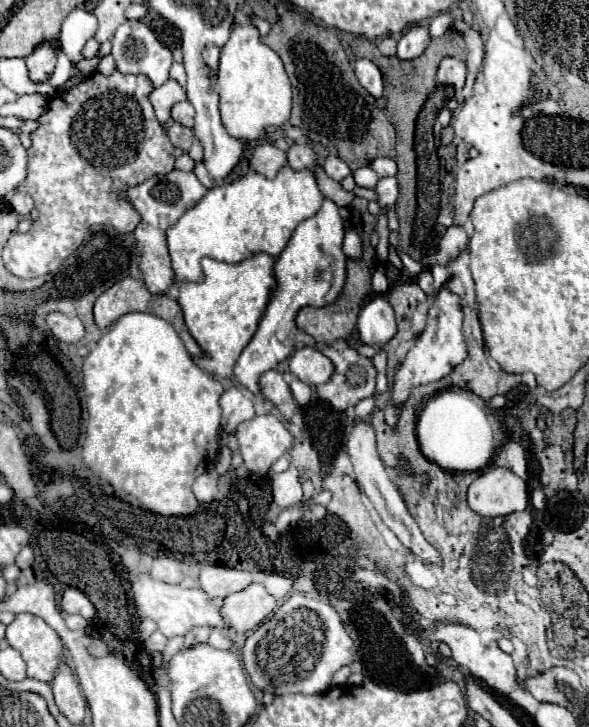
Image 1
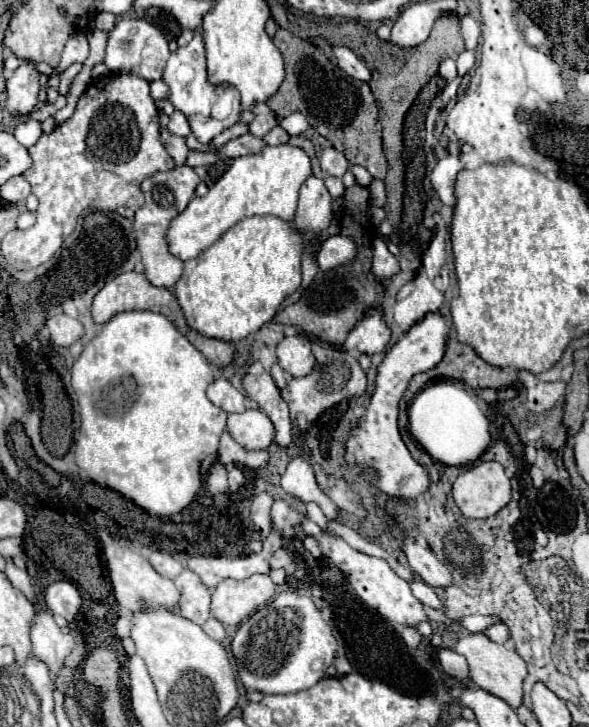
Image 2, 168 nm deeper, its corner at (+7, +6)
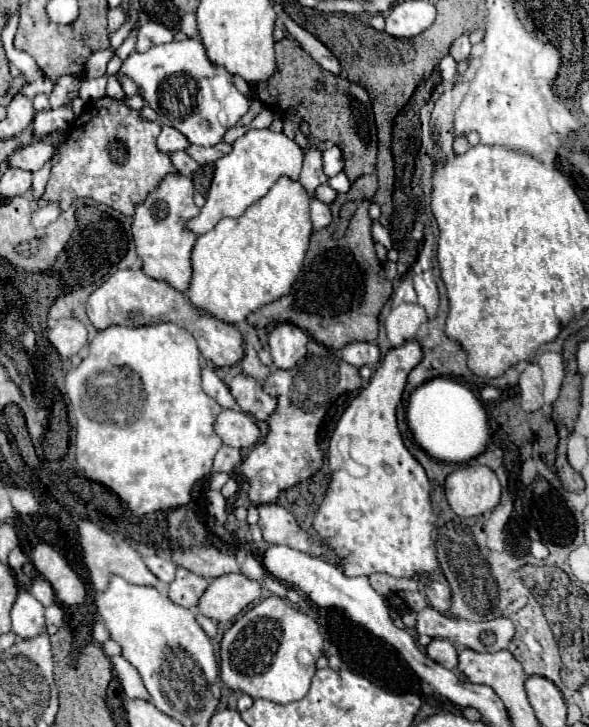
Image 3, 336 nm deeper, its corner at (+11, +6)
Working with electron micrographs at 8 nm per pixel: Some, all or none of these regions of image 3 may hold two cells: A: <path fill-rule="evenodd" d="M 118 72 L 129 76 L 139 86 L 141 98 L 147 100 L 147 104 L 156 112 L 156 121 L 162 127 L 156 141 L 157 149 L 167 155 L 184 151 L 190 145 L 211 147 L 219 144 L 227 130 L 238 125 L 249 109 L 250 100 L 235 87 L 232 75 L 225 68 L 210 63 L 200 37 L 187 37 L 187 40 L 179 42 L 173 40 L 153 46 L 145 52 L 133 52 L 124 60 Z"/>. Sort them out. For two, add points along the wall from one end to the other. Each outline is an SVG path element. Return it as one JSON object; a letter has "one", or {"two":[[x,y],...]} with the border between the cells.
{"A":{"two":[[162,127],[164,125],[174,127],[190,144]]}}

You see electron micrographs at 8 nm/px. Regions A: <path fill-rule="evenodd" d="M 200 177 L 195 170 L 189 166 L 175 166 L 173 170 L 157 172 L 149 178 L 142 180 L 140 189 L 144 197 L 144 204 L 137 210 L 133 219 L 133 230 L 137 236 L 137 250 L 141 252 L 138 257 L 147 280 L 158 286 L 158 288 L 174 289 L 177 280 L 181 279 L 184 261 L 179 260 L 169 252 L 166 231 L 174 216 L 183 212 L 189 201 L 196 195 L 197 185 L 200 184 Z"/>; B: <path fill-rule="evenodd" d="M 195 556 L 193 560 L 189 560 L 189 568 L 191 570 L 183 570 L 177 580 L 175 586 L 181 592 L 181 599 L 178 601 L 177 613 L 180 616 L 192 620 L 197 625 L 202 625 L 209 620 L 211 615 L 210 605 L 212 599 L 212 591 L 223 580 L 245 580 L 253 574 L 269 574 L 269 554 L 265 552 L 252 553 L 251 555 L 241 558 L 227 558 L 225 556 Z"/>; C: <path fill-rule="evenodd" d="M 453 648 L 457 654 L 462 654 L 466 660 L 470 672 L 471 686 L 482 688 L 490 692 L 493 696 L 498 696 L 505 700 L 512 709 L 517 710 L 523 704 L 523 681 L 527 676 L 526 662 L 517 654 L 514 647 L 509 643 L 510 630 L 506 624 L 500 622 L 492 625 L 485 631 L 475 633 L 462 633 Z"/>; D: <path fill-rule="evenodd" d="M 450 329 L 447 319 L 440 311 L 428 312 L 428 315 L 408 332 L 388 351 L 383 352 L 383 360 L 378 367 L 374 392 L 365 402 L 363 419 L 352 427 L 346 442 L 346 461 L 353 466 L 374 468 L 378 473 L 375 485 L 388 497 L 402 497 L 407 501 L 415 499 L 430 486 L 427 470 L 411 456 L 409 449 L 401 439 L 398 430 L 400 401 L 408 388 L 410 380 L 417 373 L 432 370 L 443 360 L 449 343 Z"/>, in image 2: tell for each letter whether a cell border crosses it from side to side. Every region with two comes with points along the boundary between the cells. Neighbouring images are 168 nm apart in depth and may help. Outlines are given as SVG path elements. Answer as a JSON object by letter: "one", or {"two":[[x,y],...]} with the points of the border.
{"A":"one","B":{"two":[[191,569],[200,581],[211,591]]},"C":{"two":[[484,631],[496,643],[508,643]]},"D":"one"}

